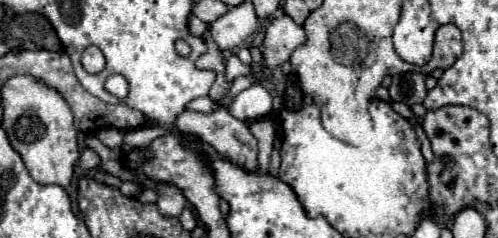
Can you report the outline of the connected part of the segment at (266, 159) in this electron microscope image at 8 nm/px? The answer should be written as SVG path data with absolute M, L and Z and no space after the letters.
M262 117L262 119L256 119L256 121L250 121L250 131L260 143L260 153L258 153L258 165L260 167L258 169L266 173L268 167L270 167L272 143L274 143L276 133L280 131L280 125L270 117Z

